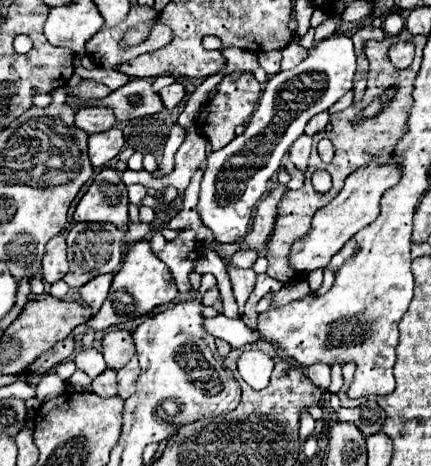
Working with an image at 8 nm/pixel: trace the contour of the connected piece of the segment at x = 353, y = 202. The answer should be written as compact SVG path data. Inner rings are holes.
M395 156L389 158L387 164L379 164L377 158L373 158L367 166L357 168L353 174L347 176L343 190L321 210L313 216L313 226L303 240L295 242L291 248L291 264L297 272L311 272L315 268L325 268L333 254L337 254L345 242L349 242L361 228L371 224L379 216L379 200L385 194L385 190L393 188L401 180L401 166L397 164Z

